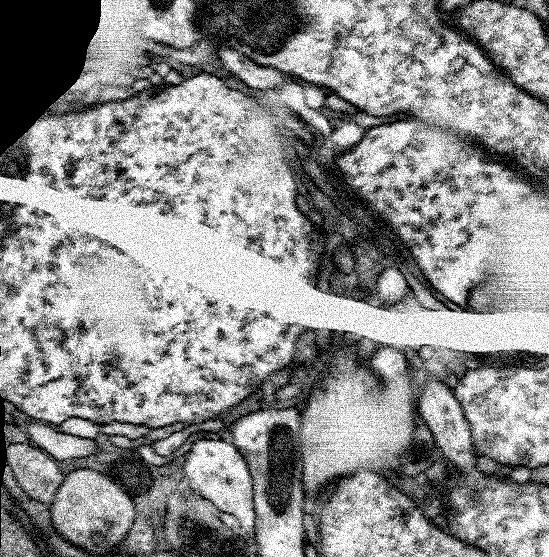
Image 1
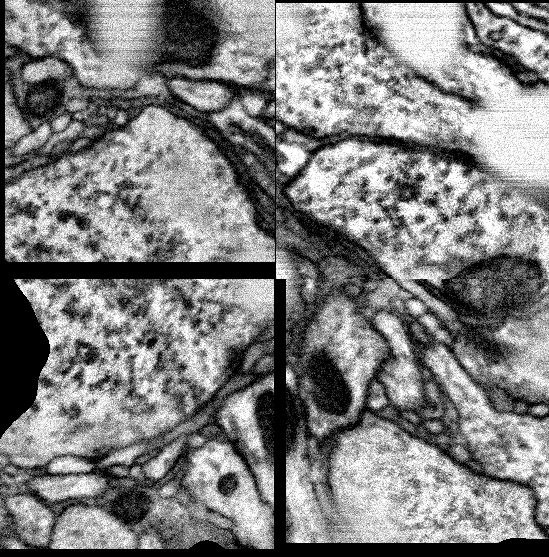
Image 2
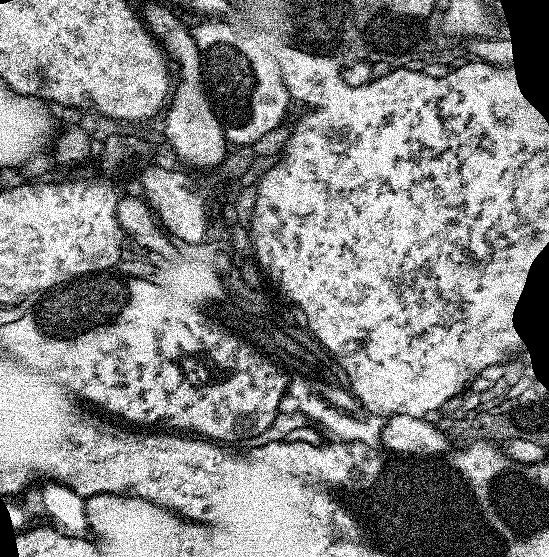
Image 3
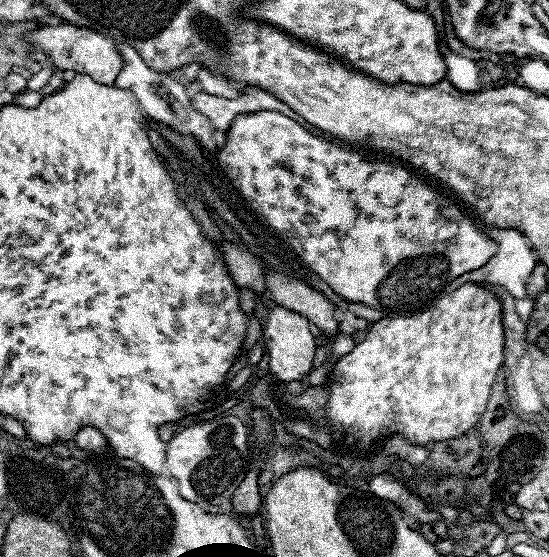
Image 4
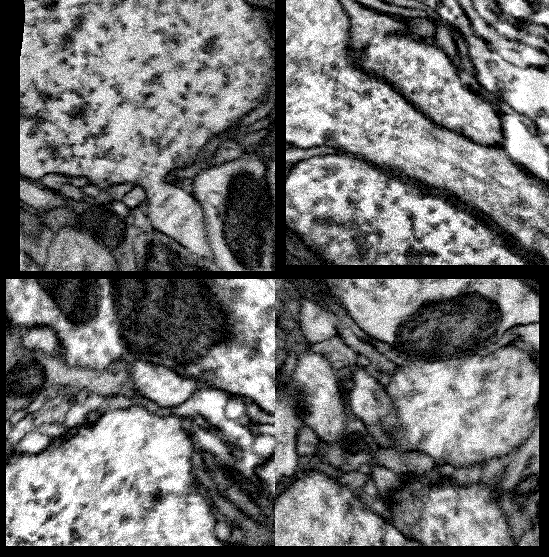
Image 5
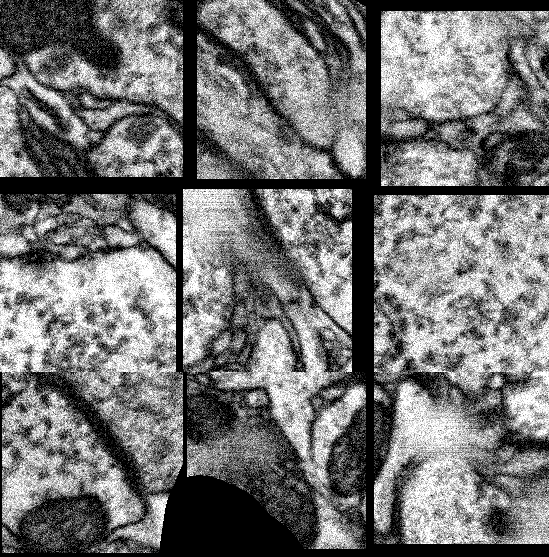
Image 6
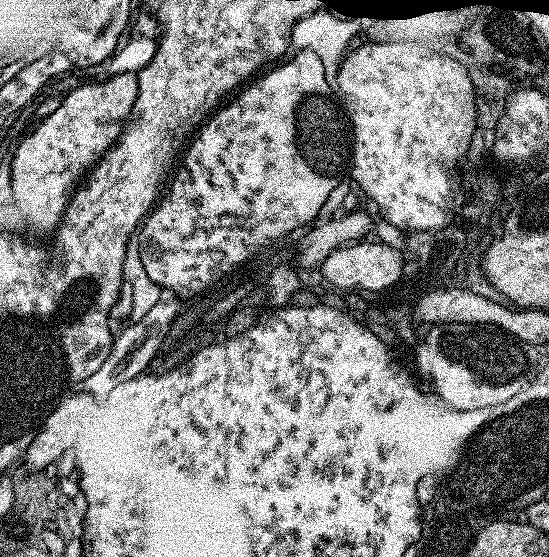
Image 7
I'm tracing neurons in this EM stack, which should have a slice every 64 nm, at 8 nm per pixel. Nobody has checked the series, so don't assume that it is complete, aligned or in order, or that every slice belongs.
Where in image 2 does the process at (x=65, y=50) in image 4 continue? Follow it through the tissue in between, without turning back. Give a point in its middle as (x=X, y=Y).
(x=209, y=96)

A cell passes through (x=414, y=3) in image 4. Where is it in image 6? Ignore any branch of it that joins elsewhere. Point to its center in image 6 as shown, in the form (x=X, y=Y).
(x=314, y=36)

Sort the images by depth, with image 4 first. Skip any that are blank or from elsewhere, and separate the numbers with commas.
4, 7, 6, 3, 5, 1, 2

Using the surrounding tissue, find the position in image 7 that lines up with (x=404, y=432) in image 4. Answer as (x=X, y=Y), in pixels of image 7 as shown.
(x=464, y=158)

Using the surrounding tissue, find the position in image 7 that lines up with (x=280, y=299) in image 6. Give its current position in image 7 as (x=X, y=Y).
(x=304, y=257)

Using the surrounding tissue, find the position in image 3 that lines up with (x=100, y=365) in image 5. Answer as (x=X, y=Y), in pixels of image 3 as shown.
(x=466, y=440)

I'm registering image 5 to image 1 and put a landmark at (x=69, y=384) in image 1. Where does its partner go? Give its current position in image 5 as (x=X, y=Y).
(x=40, y=141)

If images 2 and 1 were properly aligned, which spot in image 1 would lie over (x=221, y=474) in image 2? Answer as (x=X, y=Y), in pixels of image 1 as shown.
(x=224, y=470)

